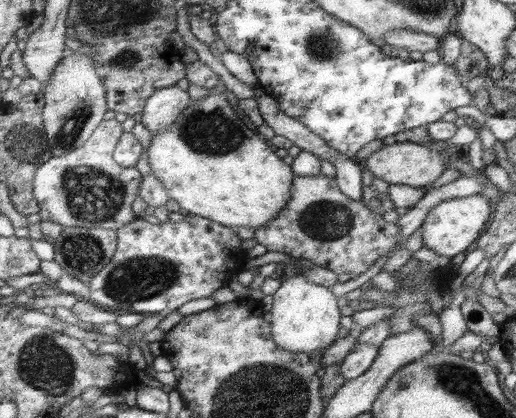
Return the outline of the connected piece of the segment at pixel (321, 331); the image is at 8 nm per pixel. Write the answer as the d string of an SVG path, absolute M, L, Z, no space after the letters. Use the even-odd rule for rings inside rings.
M295 274L282 281L280 288L274 295L274 303L270 311L273 324L273 340L281 349L291 353L306 353L326 349L336 340L336 333L340 329L340 307L335 293L328 287L313 283L302 274Z

